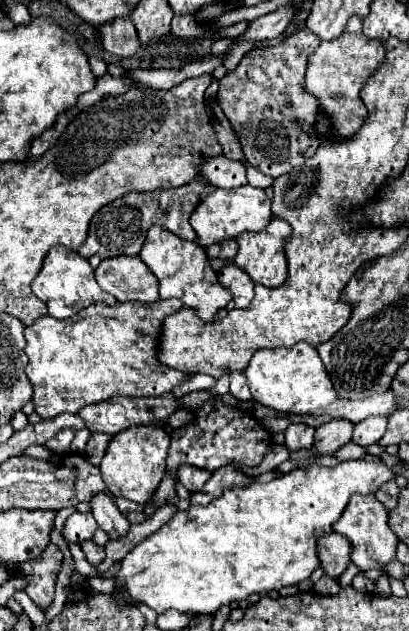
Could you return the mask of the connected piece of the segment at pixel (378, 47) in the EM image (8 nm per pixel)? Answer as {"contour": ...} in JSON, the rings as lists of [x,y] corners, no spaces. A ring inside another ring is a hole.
{"contour":[[[353,16],[345,28],[345,36],[339,40],[329,40],[321,42],[319,48],[309,56],[307,72],[305,72],[305,82],[307,82],[307,92],[311,92],[319,100],[319,108],[331,116],[333,120],[333,132],[337,138],[349,138],[353,136],[365,116],[367,108],[359,98],[359,90],[367,82],[367,78],[375,72],[375,68],[383,62],[385,58],[385,46],[381,40],[369,40],[363,36],[363,26],[361,18]]]}

